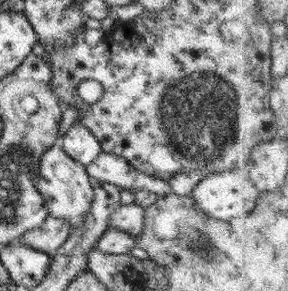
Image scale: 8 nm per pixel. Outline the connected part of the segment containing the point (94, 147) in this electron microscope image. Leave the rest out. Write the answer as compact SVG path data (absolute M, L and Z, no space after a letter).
M77 120L66 134L58 139L58 144L70 159L84 167L101 152L96 138Z

